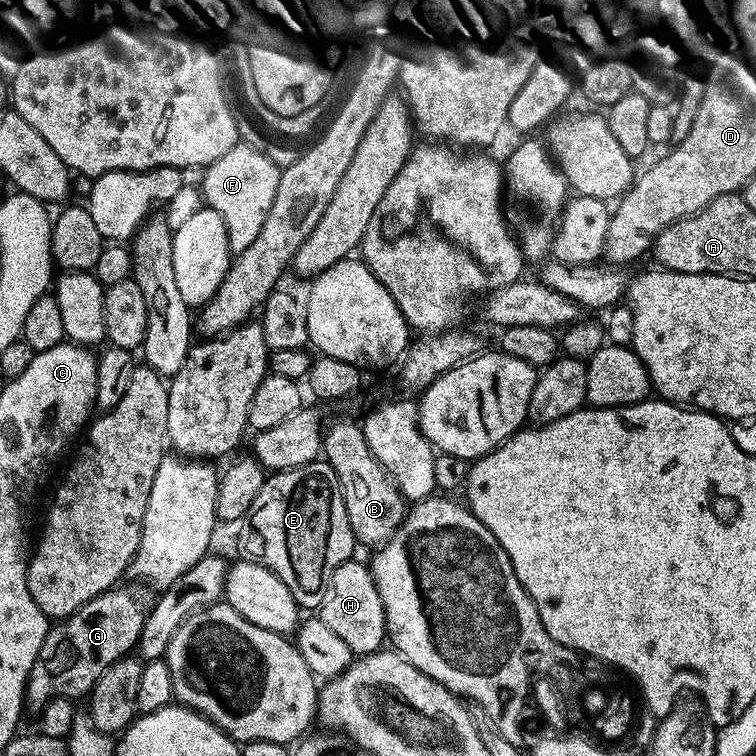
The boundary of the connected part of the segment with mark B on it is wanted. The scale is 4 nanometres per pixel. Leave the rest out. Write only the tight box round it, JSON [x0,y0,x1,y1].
[322,423,406,545]

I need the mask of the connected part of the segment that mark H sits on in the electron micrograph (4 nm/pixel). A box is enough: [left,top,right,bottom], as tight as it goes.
[318,558,390,657]

